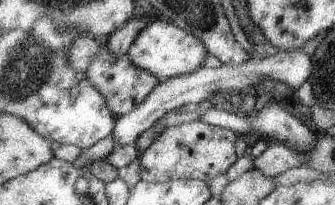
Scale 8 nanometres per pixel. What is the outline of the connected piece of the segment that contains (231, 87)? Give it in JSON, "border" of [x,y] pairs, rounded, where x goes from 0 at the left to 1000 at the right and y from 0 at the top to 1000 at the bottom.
{"border":[[[860,244],[833,254],[806,278],[752,278],[716,322],[675,322],[663,312],[657,332],[597,327],[591,341],[567,351],[537,376],[484,395],[448,468],[436,468],[433,498],[406,517],[400,537],[376,561],[346,576],[334,663],[346,673],[349,712],[403,702],[418,654],[445,634],[472,585],[513,537],[534,537],[540,517],[558,507],[594,507],[627,468],[678,444],[699,468],[746,449],[752,429],[770,420],[788,390],[818,390],[854,410],[878,449],[925,385],[931,361],[931,283],[904,244]]]}

